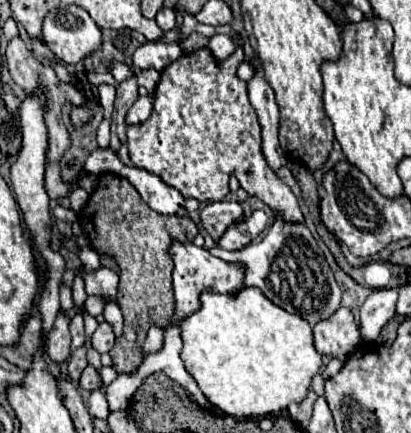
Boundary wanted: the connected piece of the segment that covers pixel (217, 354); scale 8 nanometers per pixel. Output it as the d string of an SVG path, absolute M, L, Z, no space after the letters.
M242 287L232 293L200 293L200 309L178 321L184 341L182 361L212 405L234 417L280 415L290 403L300 403L310 391L312 377L320 371L322 357L312 345L312 327L300 317L274 305L258 287Z

